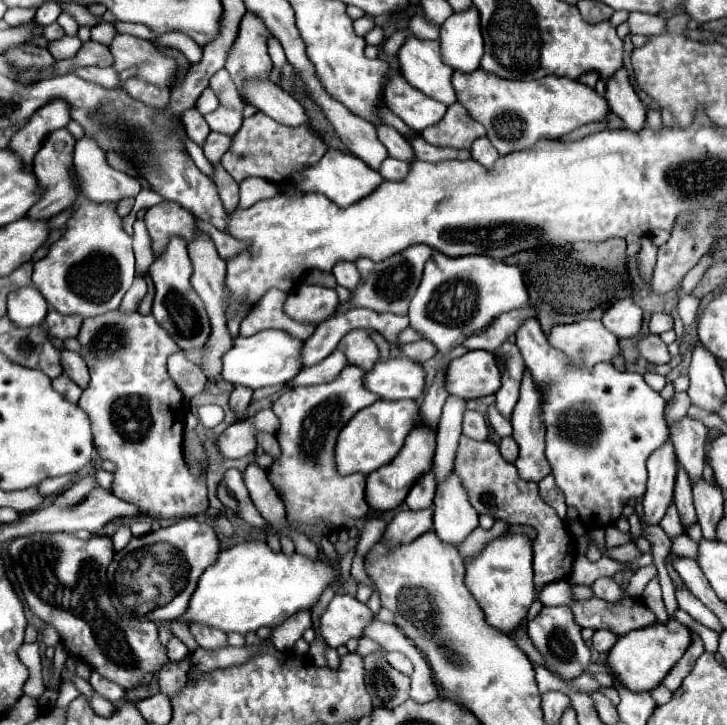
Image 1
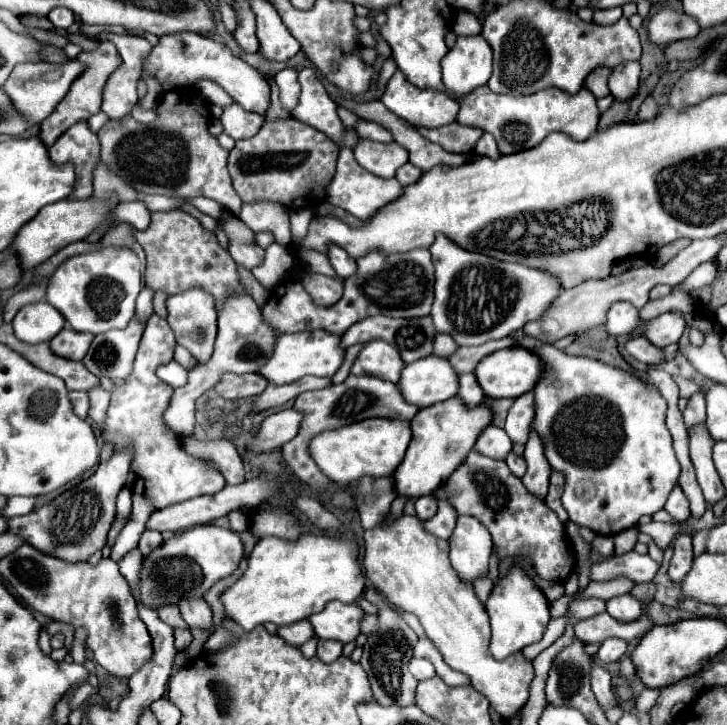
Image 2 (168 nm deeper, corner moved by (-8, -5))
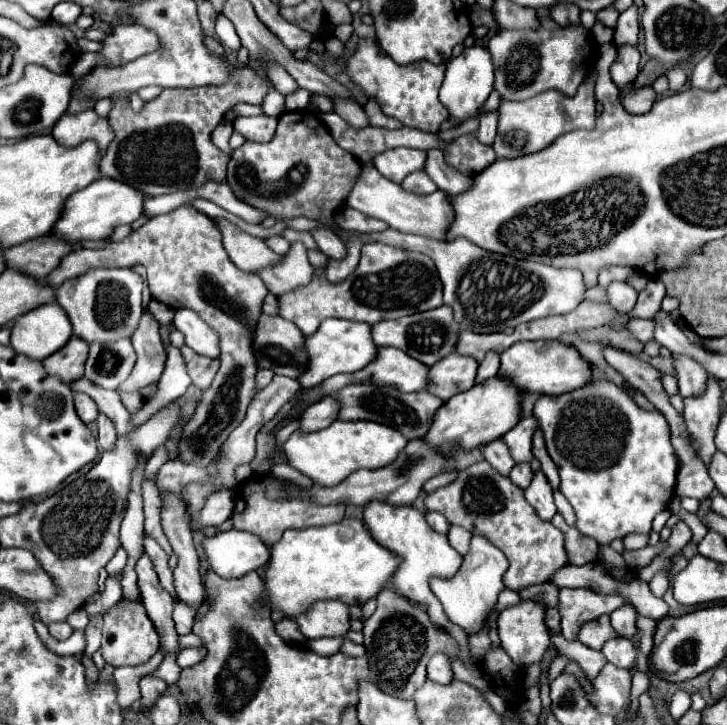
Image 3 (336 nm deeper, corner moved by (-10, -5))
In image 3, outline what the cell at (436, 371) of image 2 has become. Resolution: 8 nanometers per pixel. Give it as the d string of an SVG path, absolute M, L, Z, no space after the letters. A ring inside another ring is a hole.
M453 351L447 359L441 359L435 367L429 367L427 393L447 401L457 393L471 389L475 385L477 365L479 363L473 357L463 357Z

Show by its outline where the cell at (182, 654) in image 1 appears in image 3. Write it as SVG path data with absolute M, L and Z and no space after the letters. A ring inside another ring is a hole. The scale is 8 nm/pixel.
M177 603L175 605L175 611L173 611L173 621L175 621L175 629L179 635L189 635L191 633L191 627L193 627L193 621L195 621L195 611L193 607L185 605L185 603Z

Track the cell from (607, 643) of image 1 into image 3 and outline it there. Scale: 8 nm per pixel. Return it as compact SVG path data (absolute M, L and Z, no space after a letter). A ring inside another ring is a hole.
M615 637L615 639L609 639L605 645L603 645L603 655L607 657L609 663L613 663L615 667L631 667L635 661L637 661L637 653L635 653L635 647L629 639L623 639L623 637Z

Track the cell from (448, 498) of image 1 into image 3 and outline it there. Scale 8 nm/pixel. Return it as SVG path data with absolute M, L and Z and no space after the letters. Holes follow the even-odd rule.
M481 535L471 537L471 551L465 555L461 569L455 573L453 579L431 579L431 591L441 601L447 619L459 627L463 627L469 635L479 631L485 613L497 603L499 591L503 585L503 573L507 571L509 563L503 551L499 551L489 539Z

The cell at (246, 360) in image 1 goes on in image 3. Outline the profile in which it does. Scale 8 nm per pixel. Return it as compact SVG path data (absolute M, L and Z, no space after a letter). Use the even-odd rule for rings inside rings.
M325 319L319 325L315 335L305 337L305 351L307 351L307 369L297 379L301 387L313 387L337 373L353 373L373 361L377 345L371 339L371 325L355 323L347 319Z

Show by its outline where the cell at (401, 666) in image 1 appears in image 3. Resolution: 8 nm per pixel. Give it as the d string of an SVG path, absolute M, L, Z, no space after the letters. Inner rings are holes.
M439 653L439 655L433 655L431 661L427 663L427 679L435 681L435 683L451 683L453 679L453 673L451 673L451 667L449 667L449 659Z

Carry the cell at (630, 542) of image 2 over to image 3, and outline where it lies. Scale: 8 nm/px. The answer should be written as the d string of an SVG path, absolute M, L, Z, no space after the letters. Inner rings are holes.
M631 533L631 535L625 535L625 537L623 537L623 545L625 545L625 549L629 549L629 551L647 547L647 541L649 541L649 535L641 535L641 533Z

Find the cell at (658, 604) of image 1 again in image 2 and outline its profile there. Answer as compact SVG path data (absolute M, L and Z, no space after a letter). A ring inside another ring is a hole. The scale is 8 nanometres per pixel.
M679 535L675 537L675 555L669 567L669 575L673 577L673 581L681 581L693 563L693 547L691 547L691 539L687 535Z

